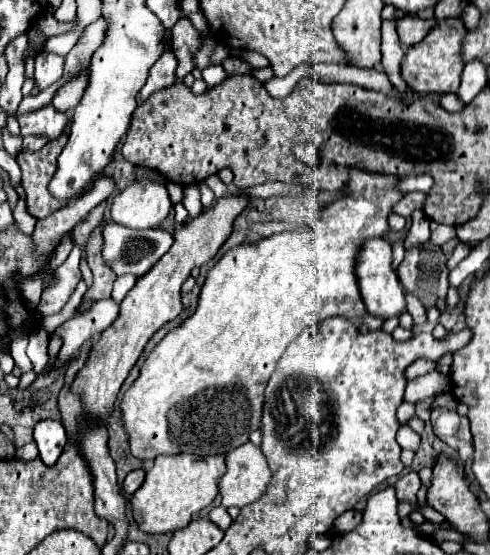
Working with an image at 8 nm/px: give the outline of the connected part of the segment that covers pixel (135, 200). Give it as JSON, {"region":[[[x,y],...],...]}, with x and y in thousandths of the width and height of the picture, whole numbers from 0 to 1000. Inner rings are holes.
{"region":[[[280,321],[247,342],[227,368],[227,393],[259,411],[329,407],[349,378],[337,321],[304,324]]]}

